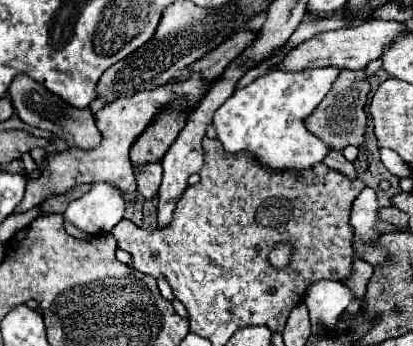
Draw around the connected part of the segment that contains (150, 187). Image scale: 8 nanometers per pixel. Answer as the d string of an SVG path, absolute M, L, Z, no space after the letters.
M160 162L146 164L142 170L134 170L134 172L136 172L136 182L138 182L138 192L144 198L154 198L158 194L158 186L162 180Z

